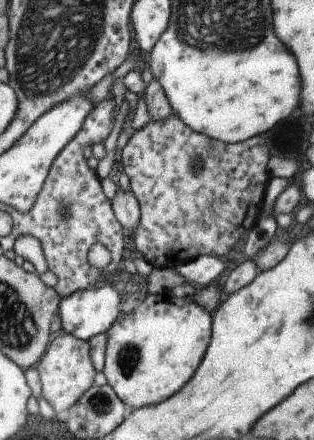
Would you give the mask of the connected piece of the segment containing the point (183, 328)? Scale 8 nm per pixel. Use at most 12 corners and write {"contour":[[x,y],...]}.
{"contour":[[149,294],[106,333],[103,373],[125,404],[189,384],[211,316]]}

